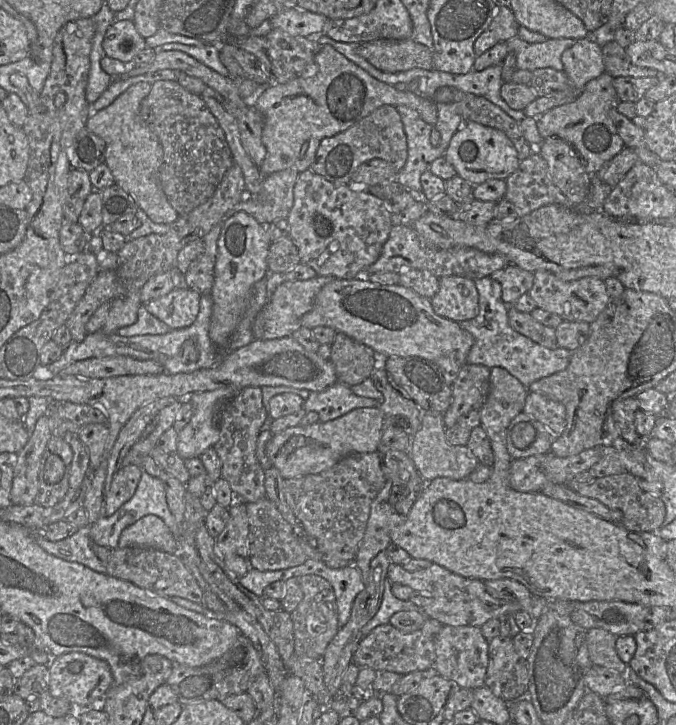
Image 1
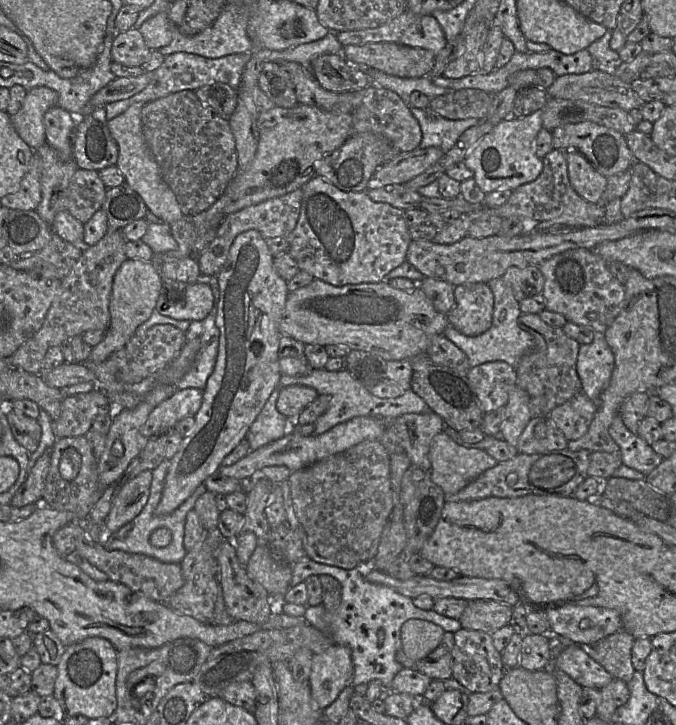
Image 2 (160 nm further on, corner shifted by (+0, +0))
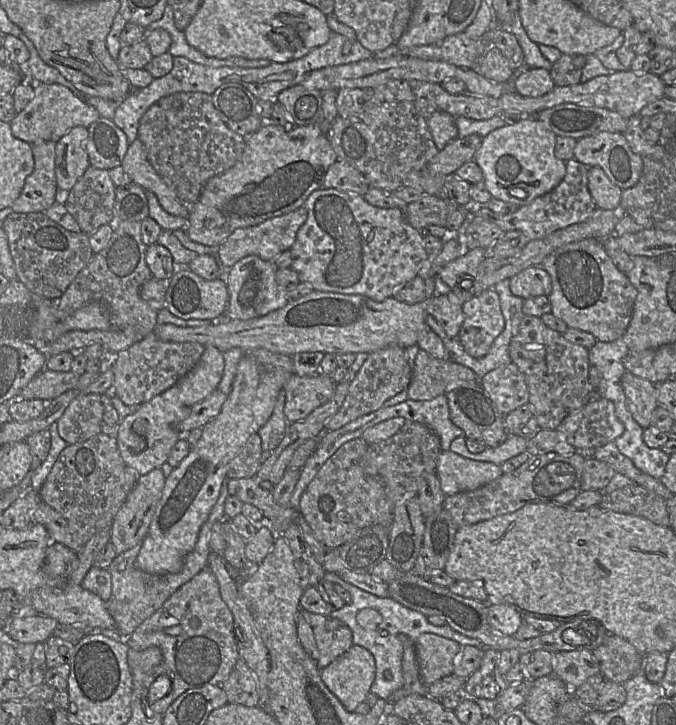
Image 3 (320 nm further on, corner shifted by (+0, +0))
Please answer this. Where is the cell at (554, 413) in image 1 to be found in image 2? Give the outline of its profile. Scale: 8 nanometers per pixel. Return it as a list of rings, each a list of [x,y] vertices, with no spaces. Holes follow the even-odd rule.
[[[579,393],[565,403],[554,407],[548,417],[563,433],[566,440],[572,441],[587,433],[596,410],[597,403],[584,393]]]

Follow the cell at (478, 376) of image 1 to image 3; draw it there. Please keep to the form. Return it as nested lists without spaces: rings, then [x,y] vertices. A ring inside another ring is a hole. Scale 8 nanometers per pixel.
[[[513,362],[503,364],[479,378],[482,388],[504,415],[529,402],[524,374]]]

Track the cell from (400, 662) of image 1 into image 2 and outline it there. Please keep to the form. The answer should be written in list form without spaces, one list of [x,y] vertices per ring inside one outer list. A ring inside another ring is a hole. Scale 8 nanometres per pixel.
[[[444,632],[439,646],[422,660],[415,662],[408,659],[403,650],[396,653],[396,660],[404,668],[410,668],[427,675],[431,679],[443,681],[452,677],[453,645],[453,633]]]

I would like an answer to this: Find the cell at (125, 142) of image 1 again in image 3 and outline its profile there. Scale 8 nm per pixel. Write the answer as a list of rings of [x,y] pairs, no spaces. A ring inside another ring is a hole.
[[[138,138],[129,144],[121,167],[133,183],[143,187],[145,191],[153,192],[166,212],[174,216],[188,217],[188,210],[155,171],[147,158],[142,142]]]

